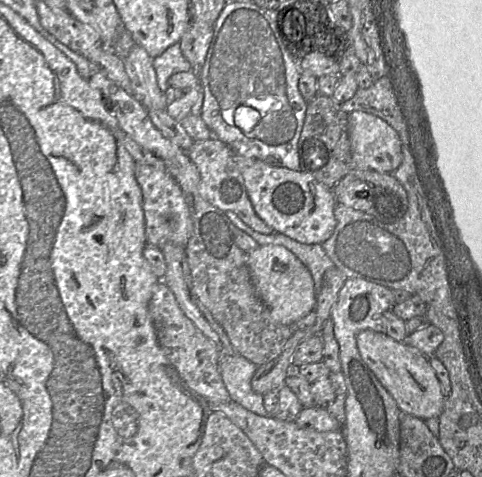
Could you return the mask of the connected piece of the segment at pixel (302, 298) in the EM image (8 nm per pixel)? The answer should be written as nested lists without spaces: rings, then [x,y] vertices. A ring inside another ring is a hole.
[[[259,245],[248,252],[247,266],[259,298],[276,322],[293,326],[294,329],[298,319],[315,309],[316,291],[312,275],[288,249],[278,245]]]

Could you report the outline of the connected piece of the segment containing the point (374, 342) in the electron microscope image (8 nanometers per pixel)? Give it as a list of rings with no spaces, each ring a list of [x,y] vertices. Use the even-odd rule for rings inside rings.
[[[372,330],[359,332],[356,343],[361,358],[394,398],[402,413],[422,420],[440,416],[446,398],[427,356],[404,342],[393,340],[385,333]]]

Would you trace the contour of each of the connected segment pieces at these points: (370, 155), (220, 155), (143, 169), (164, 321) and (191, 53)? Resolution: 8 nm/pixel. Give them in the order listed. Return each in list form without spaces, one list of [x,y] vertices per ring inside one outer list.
[[[354,111],[347,115],[347,129],[354,169],[393,173],[403,160],[402,144],[397,132],[384,120],[372,114]]]
[[[217,138],[194,141],[185,151],[191,162],[197,167],[200,174],[200,194],[212,205],[223,211],[236,214],[246,225],[260,233],[273,233],[255,212],[249,199],[244,179],[235,162],[233,151]]]
[[[136,163],[135,177],[142,192],[147,245],[162,250],[167,243],[185,247],[192,233],[192,220],[184,193],[175,179],[164,168]]]
[[[162,281],[154,286],[148,311],[160,347],[188,388],[205,397],[209,403],[232,401],[218,368],[220,358],[218,345],[206,337],[184,314],[173,292]]]
[[[191,21],[179,41],[184,57],[198,75],[205,62],[212,36],[213,28],[208,23]]]

